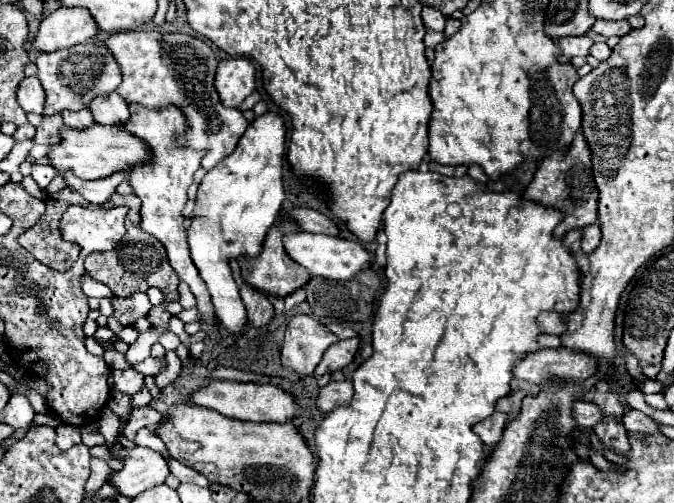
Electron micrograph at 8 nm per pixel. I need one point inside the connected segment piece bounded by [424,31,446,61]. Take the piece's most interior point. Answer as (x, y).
(432, 39)

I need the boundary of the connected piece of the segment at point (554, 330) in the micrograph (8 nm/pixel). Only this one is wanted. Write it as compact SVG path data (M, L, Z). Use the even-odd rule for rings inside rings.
M548 311L548 313L540 315L540 319L536 319L536 321L538 321L538 327L540 327L542 333L560 335L564 331L564 323L560 321L560 315L556 311L552 311L552 313Z

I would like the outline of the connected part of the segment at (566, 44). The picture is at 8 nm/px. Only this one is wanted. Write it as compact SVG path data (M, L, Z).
M582 35L582 37L562 37L562 39L558 41L560 51L562 51L562 55L566 55L566 57L574 57L574 55L586 57L588 51L590 51L590 47L592 47L592 43L594 43L594 41L592 41L590 37L586 37L586 35Z

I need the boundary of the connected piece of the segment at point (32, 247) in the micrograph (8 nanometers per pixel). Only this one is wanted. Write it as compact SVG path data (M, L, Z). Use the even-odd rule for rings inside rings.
M70 187L62 189L58 195L46 199L46 213L40 221L18 237L18 243L30 251L44 265L66 271L78 258L81 247L76 243L64 241L60 235L60 217L68 205L76 203L76 191Z

